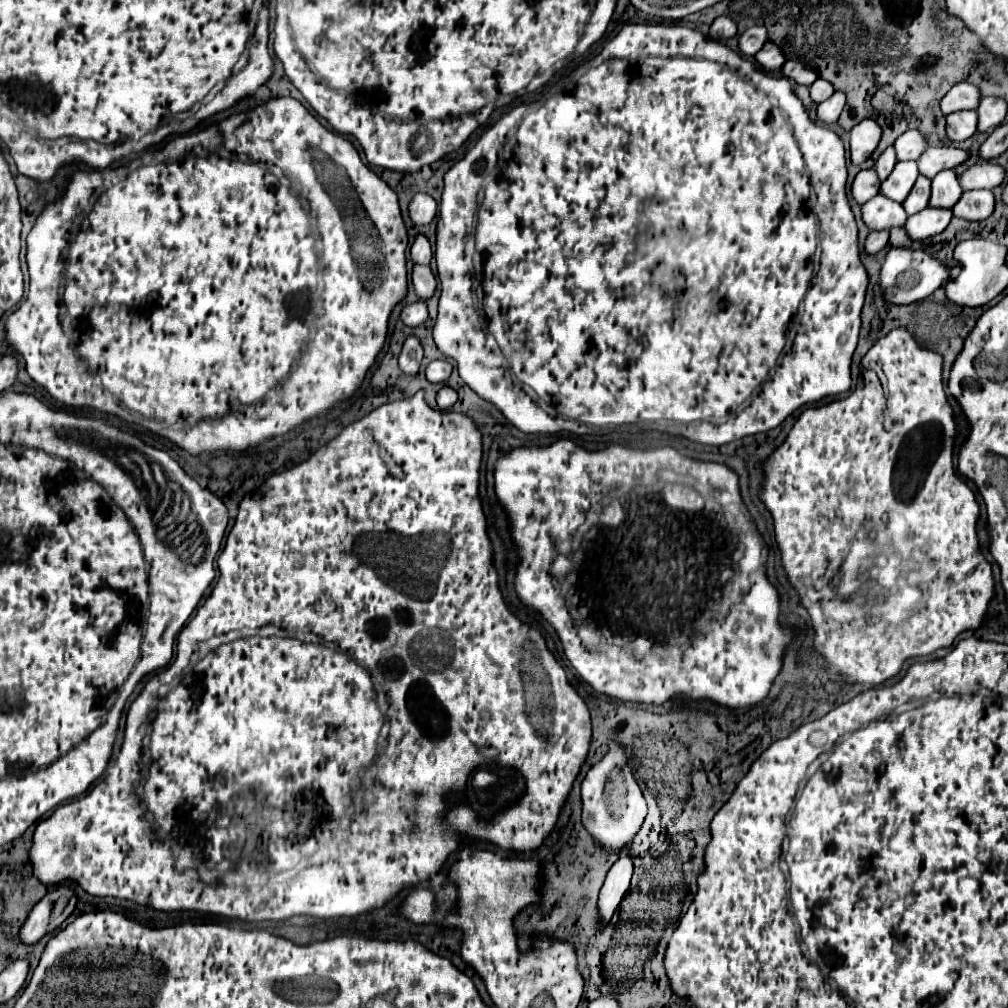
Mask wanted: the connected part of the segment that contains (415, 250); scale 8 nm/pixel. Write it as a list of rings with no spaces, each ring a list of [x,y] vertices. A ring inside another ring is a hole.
[[[416,234],[410,252],[412,252],[412,260],[416,264],[430,264],[430,260],[432,260],[432,248],[424,234]]]

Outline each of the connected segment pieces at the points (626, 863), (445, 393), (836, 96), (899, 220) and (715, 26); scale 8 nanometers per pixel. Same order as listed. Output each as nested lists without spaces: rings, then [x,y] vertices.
[[[630,846],[624,848],[618,854],[618,860],[612,864],[606,882],[600,890],[600,900],[598,900],[598,910],[600,910],[600,922],[602,926],[608,924],[608,920],[612,918],[614,910],[618,908],[618,904],[622,902],[624,894],[628,892],[630,886],[630,878],[634,872],[634,864],[632,864],[632,856],[630,856]]]
[[[442,386],[442,388],[438,390],[436,402],[438,402],[438,408],[440,408],[440,410],[448,410],[448,408],[452,408],[452,406],[456,404],[456,400],[458,400],[458,394],[456,394],[454,388],[450,388],[450,386]]]
[[[834,92],[828,100],[818,104],[818,120],[824,124],[834,124],[846,106],[846,94]]]
[[[876,194],[862,206],[862,218],[870,230],[890,230],[894,226],[904,226],[908,214],[902,204]]]
[[[720,16],[720,18],[716,18],[712,22],[712,26],[710,26],[710,38],[714,38],[714,40],[728,40],[732,36],[736,36],[736,24],[730,18]]]

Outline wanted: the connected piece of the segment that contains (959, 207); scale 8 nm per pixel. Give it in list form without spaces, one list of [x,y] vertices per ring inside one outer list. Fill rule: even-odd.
[[[968,190],[962,194],[958,204],[952,208],[954,216],[964,220],[986,220],[994,210],[994,194],[992,190]]]

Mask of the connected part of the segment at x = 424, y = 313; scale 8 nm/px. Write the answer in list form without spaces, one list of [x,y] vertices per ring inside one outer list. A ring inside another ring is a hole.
[[[418,300],[418,302],[412,302],[412,304],[406,304],[400,312],[400,320],[414,328],[414,326],[420,326],[424,324],[428,318],[428,308],[426,308],[426,302],[424,300]]]

